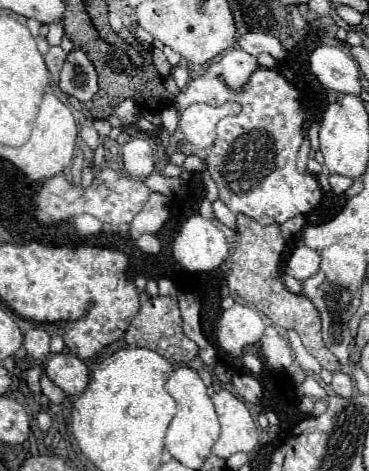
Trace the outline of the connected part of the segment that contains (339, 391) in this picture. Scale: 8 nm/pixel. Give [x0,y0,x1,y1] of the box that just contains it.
[331,372,353,398]

